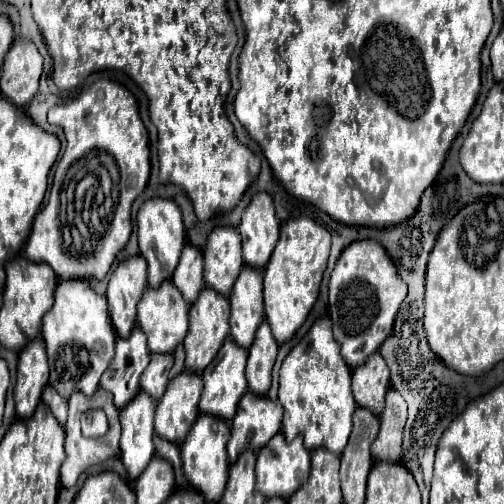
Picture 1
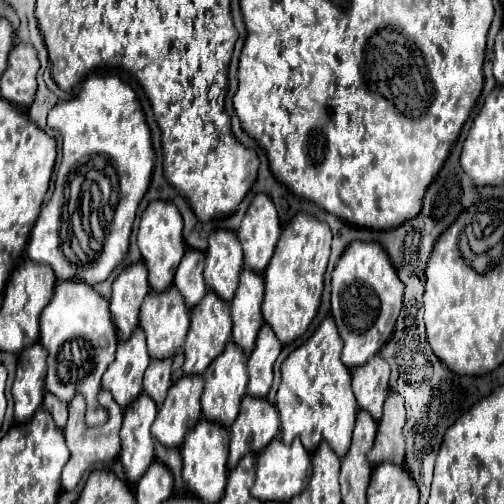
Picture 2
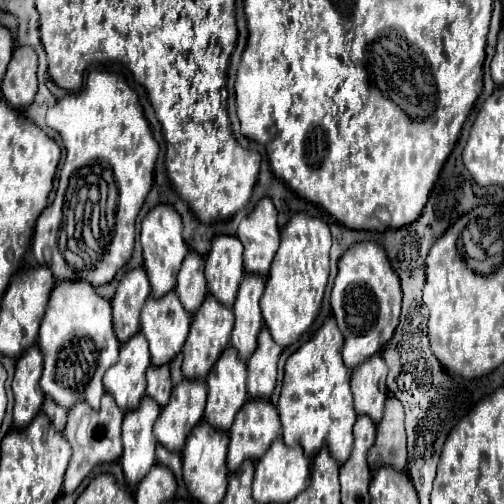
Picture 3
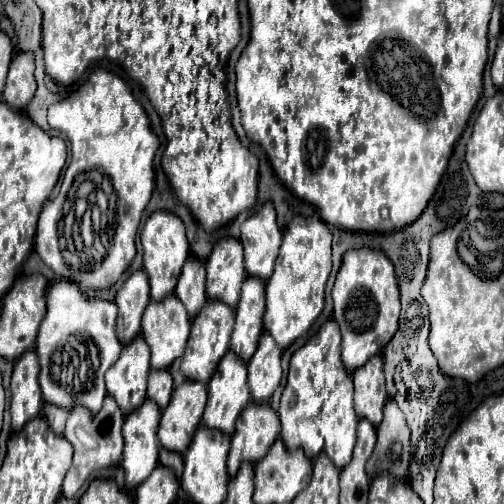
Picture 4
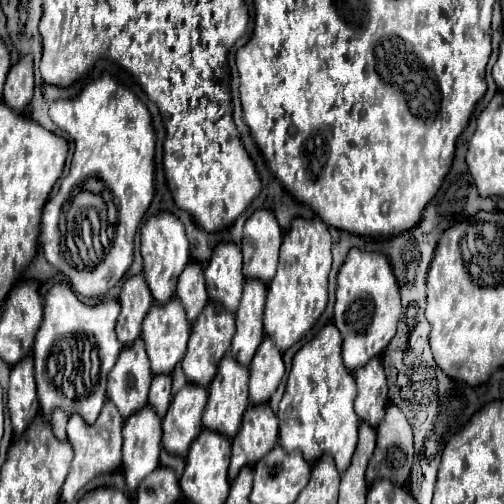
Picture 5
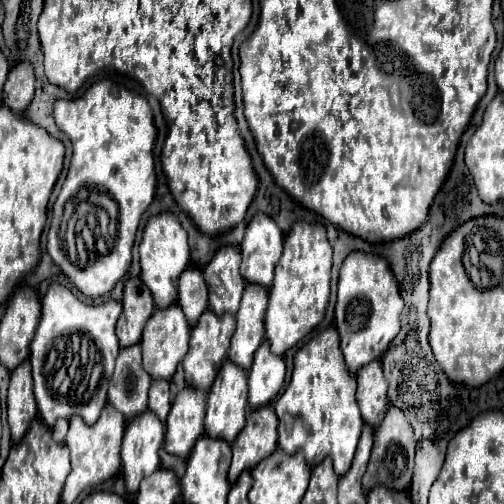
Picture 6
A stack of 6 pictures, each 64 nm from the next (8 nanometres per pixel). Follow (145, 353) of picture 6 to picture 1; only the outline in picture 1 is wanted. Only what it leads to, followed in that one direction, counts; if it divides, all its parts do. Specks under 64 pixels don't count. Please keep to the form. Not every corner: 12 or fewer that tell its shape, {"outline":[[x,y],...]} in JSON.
{"outline":[[164,280],[146,288],[138,324],[150,352],[172,352],[188,332],[188,304]]}

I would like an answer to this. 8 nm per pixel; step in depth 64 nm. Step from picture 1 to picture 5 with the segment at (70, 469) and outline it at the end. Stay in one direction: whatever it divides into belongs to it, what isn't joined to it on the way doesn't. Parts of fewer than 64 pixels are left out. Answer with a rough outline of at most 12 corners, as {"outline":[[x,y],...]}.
{"outline":[[104,402],[90,426],[68,420],[74,448],[62,500],[72,502],[94,476],[122,462],[124,418]]}

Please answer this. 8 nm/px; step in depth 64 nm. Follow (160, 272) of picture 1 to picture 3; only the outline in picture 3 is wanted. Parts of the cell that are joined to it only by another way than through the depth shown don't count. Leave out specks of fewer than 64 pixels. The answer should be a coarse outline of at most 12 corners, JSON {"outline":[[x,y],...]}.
{"outline":[[158,204],[140,226],[152,296],[174,290],[190,250],[174,206]]}

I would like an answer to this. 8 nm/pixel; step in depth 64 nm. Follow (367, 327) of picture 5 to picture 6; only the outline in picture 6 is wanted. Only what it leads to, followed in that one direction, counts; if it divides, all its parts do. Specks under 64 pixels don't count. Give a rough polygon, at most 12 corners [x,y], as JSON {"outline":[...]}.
{"outline":[[354,250],[336,328],[348,370],[378,360],[404,300],[388,262]]}

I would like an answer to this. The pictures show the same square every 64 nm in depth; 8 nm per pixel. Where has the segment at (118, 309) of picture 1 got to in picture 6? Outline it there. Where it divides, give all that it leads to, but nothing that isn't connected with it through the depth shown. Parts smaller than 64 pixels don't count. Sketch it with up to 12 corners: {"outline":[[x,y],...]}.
{"outline":[[140,278],[124,284],[116,336],[122,348],[140,342],[154,300]]}

